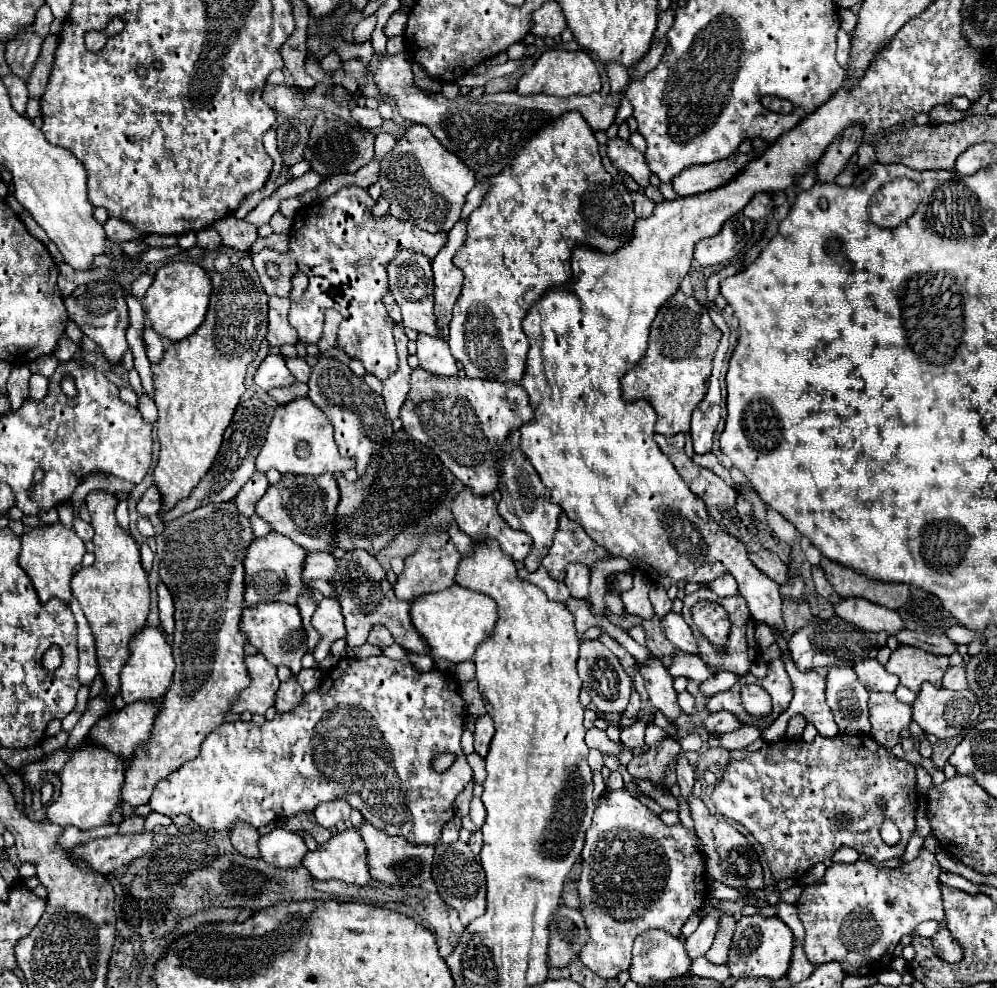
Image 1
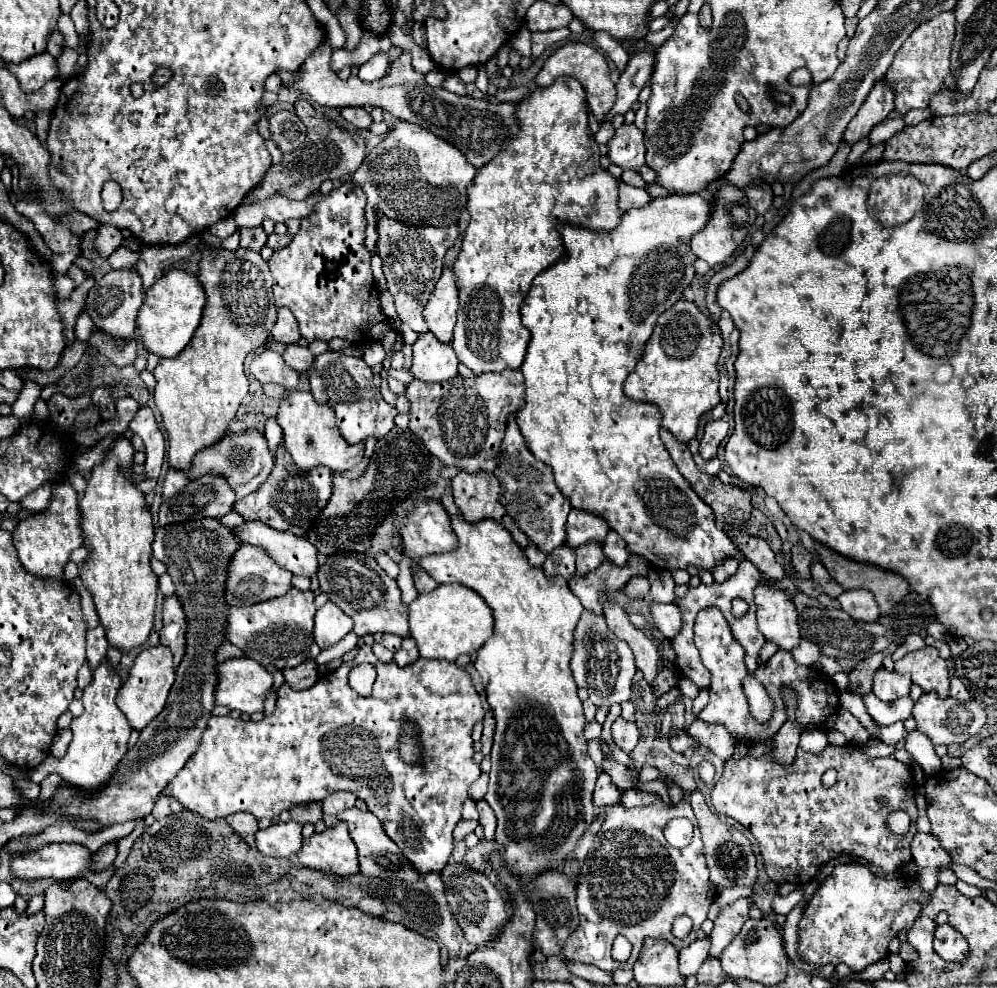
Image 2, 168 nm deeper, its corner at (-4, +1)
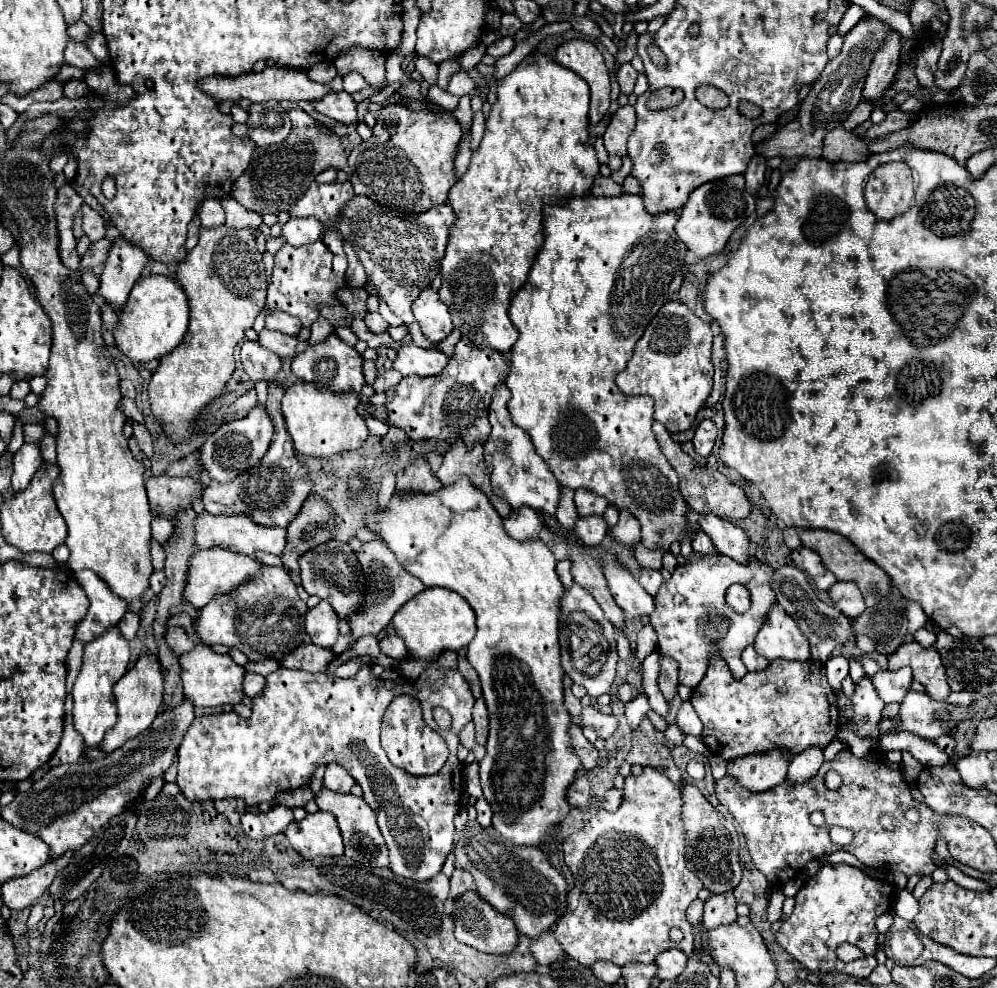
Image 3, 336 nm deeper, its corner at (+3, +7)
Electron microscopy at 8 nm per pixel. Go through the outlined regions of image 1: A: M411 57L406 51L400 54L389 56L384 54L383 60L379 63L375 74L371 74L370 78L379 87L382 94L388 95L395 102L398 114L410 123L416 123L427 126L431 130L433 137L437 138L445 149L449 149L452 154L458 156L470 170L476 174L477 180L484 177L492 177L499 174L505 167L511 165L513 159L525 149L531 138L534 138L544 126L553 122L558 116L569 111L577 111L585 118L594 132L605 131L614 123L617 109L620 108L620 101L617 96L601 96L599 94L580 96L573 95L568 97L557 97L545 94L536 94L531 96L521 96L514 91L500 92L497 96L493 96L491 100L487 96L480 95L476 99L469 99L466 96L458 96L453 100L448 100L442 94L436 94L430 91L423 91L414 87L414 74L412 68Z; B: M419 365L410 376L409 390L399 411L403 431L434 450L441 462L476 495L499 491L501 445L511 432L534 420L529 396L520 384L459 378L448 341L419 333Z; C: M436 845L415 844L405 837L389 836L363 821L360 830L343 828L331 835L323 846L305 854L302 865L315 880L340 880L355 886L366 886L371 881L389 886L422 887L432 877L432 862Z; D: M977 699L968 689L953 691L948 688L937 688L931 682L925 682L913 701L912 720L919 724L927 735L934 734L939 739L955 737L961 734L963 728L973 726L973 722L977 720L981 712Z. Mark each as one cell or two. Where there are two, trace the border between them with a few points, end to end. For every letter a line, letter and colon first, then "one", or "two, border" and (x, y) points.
A: one
B: two, border (418, 366), (439, 375), (457, 376)
C: two, border (358, 832), (365, 844), (366, 861), (372, 880)
D: one

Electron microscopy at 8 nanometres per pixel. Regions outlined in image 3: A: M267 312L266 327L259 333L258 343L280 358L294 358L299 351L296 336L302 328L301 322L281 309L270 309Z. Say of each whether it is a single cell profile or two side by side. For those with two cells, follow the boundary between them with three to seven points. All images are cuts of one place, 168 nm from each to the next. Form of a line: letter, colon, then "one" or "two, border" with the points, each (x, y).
A: two, border (265, 328), (280, 332), (295, 336)

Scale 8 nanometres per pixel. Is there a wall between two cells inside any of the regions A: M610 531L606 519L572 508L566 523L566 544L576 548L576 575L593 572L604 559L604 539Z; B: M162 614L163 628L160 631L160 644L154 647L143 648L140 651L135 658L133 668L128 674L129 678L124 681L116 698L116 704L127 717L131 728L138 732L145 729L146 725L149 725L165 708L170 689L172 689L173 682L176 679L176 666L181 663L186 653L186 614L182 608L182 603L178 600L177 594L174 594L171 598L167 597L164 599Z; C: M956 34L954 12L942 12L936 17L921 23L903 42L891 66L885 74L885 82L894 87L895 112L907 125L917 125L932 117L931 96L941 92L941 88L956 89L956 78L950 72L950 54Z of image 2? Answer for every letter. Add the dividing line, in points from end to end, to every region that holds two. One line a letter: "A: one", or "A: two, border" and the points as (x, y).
A: two, border (603, 542), (588, 542), (576, 548)
B: two, border (159, 644), (168, 648), (175, 666)
C: two, border (929, 106), (912, 108), (901, 116)

